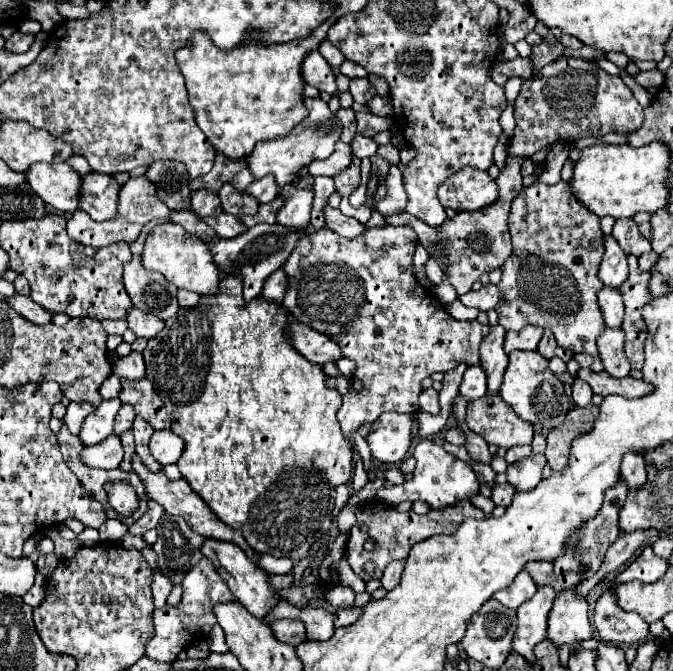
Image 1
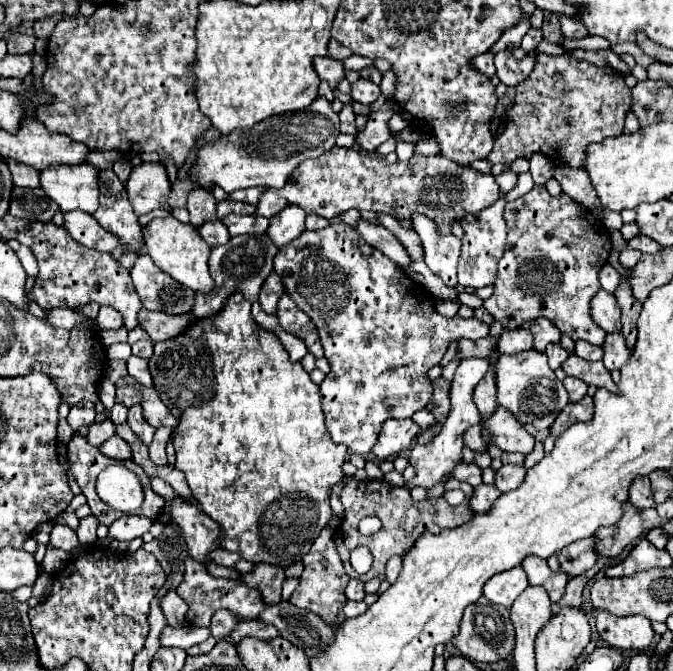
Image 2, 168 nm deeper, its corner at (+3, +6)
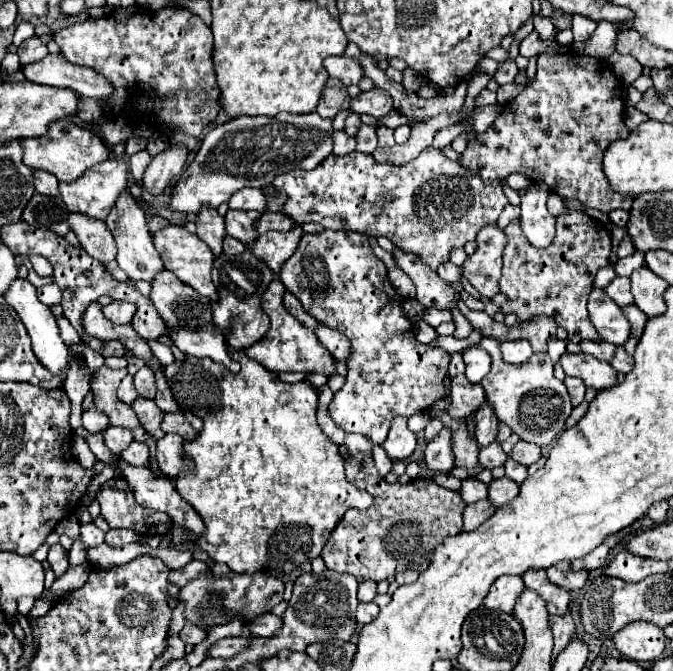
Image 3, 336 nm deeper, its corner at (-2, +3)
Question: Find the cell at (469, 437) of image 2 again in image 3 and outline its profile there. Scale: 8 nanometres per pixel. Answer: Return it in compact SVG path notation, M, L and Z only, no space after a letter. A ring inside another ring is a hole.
M495 441L487 447L481 447L479 449L479 463L485 467L485 469L493 469L493 467L499 467L503 465L507 459L507 455L503 453L501 445L497 445Z

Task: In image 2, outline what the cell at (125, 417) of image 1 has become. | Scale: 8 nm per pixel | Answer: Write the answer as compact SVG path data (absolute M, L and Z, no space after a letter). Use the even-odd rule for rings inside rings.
M120 386L116 388L116 402L122 402L124 406L132 406L138 404L142 400L142 392L136 386Z

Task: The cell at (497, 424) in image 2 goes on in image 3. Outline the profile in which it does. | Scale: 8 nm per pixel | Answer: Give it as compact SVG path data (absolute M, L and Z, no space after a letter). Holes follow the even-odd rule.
M527 441L515 443L513 453L511 453L511 459L515 459L517 463L521 463L525 467L533 465L539 457L541 457L541 447L539 445L533 445L533 443L527 443Z

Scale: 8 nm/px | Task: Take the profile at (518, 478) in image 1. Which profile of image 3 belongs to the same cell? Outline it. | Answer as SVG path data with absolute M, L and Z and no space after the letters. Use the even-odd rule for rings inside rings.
M509 477L493 479L489 483L489 501L493 501L495 507L501 507L503 503L509 503L517 495L519 495L519 485L515 481L511 481Z

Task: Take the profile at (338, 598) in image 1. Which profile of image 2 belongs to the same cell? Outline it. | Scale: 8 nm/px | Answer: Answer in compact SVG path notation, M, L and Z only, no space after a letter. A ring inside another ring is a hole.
M350 580L350 584L346 586L346 598L348 600L364 600L366 592L364 592L364 582L362 580Z

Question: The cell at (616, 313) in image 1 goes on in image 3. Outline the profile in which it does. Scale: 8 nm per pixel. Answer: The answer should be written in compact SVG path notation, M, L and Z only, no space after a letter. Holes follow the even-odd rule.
M613 246L610 260L612 270L609 271L604 267L598 271L599 277L597 274L595 276L593 291L589 296L589 319L603 341L613 345L623 345L631 335L629 321L625 319L621 307L615 305L615 301L611 301L605 293L605 287L616 277L613 265L618 258Z

